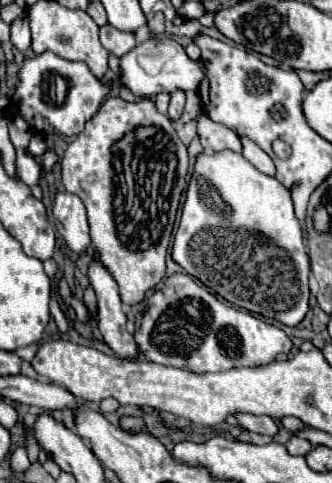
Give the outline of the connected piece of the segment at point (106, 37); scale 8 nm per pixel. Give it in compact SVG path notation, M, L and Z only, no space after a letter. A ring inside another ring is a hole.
M106 24L106 26L100 28L100 42L102 42L102 46L104 46L110 54L114 54L114 56L118 56L118 58L122 58L124 54L128 54L128 50L132 50L132 48L136 46L134 34L130 34L130 32L120 32L120 30L116 30L116 28L110 26L110 24Z

